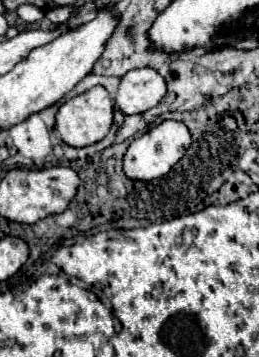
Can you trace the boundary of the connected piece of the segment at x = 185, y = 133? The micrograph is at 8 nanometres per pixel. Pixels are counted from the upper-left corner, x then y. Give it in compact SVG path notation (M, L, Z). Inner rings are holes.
M174 119L162 121L160 125L156 125L154 129L150 129L140 139L134 139L128 145L128 151L124 155L124 173L130 179L138 179L138 181L150 181L150 179L164 177L182 159L190 143L192 143L190 131L182 121L174 121Z

